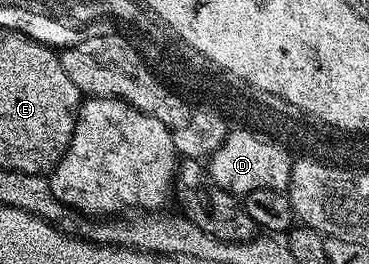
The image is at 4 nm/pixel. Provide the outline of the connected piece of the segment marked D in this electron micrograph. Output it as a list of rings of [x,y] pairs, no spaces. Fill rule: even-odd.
[[[233,128],[226,135],[222,147],[218,147],[218,151],[214,151],[212,156],[207,158],[206,176],[218,187],[237,195],[258,191],[258,187],[287,190],[293,160],[291,152],[282,146],[274,147],[273,144],[267,144],[260,134],[251,128]]]

